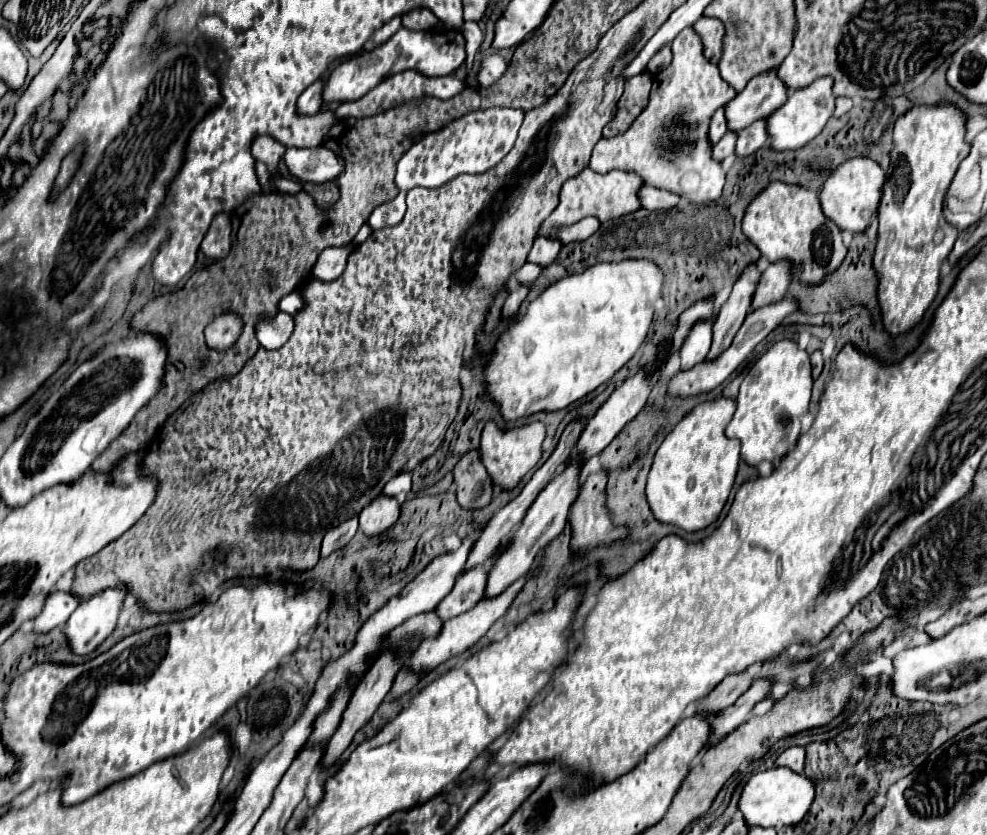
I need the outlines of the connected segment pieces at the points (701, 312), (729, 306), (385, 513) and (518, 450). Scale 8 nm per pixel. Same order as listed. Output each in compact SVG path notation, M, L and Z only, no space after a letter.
M713 297L703 299L703 301L697 301L693 307L689 307L689 309L681 315L681 319L679 319L679 327L677 327L675 335L673 335L673 347L671 347L671 351L675 351L675 349L681 347L683 339L685 339L685 333L689 333L691 325L693 325L697 319L709 319L709 317L713 317Z
M749 265L739 277L739 281L733 285L727 303L721 307L717 321L713 323L713 345L705 361L717 359L731 345L733 337L737 335L737 329L743 325L747 313L751 311L751 295L759 277L761 273L757 271L757 267Z
M377 497L359 513L359 527L365 535L379 535L399 519L399 503L393 497Z
M487 423L481 433L481 461L487 467L487 473L493 479L493 485L499 485L503 491L511 491L519 485L519 481L531 471L543 455L543 439L545 439L545 425L531 423L525 427L517 427L511 431L499 431L493 423Z

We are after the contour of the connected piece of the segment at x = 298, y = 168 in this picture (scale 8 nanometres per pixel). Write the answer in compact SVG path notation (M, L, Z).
M323 145L313 149L287 149L283 163L287 165L287 171L301 183L333 181L343 169L341 157Z

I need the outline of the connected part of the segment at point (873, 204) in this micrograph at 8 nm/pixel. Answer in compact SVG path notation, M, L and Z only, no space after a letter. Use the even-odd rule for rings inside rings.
M857 157L857 159L849 159L845 161L831 177L829 181L825 181L823 189L821 189L821 207L823 213L843 231L849 233L863 233L867 231L867 227L871 225L871 221L877 215L879 203L881 203L881 191L883 191L883 183L885 183L885 173L883 169L865 157Z

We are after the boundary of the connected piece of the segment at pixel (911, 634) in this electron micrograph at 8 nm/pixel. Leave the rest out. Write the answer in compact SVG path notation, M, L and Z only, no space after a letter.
M909 629L909 631L903 631L901 635L897 635L889 645L883 647L883 655L885 657L893 657L895 653L903 651L903 649L911 649L911 647L917 647L917 645L925 645L929 643L931 639L927 637L927 633L923 631L915 631L915 629Z

